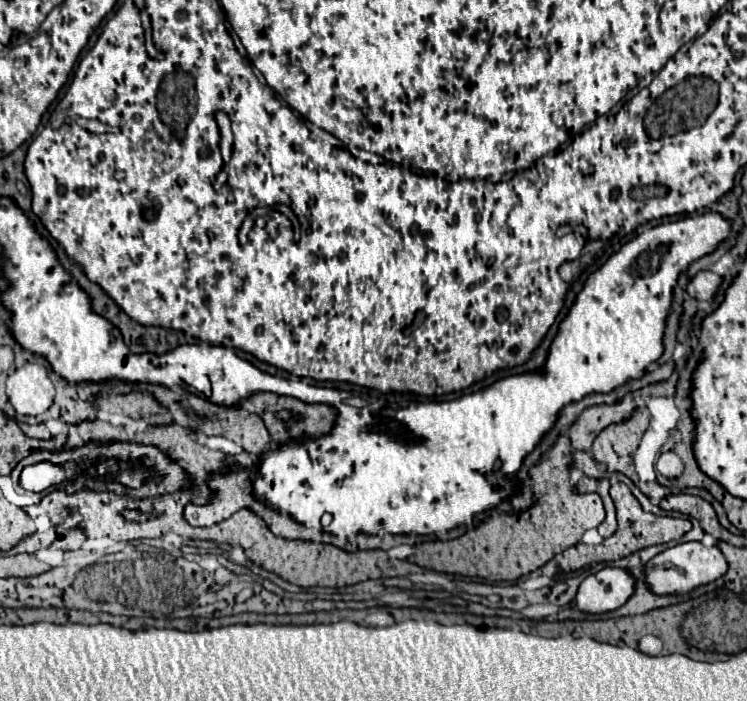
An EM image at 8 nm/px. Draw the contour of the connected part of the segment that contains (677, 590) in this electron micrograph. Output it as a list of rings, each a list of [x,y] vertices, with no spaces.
[[[684,542],[676,544],[672,548],[666,548],[664,552],[656,554],[644,564],[646,584],[648,588],[658,596],[674,596],[674,594],[688,594],[690,590],[710,584],[718,580],[728,570],[728,564],[724,560],[724,554],[718,546],[706,546],[702,542]]]

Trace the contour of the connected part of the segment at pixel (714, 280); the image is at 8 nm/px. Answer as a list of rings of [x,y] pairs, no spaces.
[[[702,270],[688,282],[686,292],[696,300],[712,300],[720,282],[722,282],[722,276],[718,276],[714,272],[708,272],[708,270]]]

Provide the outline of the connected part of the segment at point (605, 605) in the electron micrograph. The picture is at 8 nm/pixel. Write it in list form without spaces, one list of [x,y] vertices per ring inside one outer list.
[[[604,568],[582,580],[576,594],[576,608],[588,614],[602,614],[620,608],[634,590],[634,578],[622,568]]]

